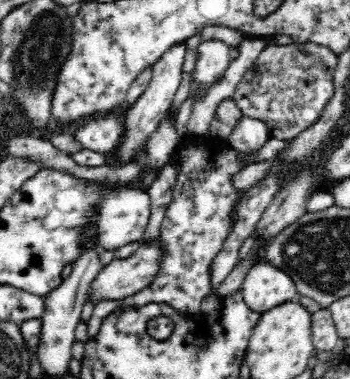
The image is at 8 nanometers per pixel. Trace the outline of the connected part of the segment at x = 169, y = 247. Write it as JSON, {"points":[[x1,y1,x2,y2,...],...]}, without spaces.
{"points":[[208,131,201,132,198,136,190,134,181,140,176,147,175,156,167,163,177,165,177,178,175,178,175,186,173,186,173,198,165,208,165,216,163,216,161,232,159,232,158,241,159,249,161,249,159,270,147,288,119,300,103,299,95,303,93,313,86,323,89,339,97,334,104,317,108,314,128,308,138,309,150,302,166,302,175,310,182,310,183,314,199,312,203,298,212,290,214,258,222,251,223,243,234,229,236,208,242,195,242,191,234,185,234,176,247,169,245,158,253,156,256,151,241,152,229,145,229,139,211,136]]}

